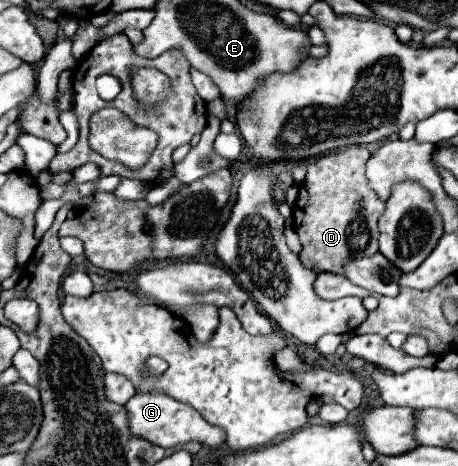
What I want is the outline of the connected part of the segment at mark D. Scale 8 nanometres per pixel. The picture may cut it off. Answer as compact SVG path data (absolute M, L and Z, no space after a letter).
M349 146L339 152L319 156L307 168L307 178L299 186L299 198L293 204L295 232L301 240L301 262L313 272L331 272L343 276L343 264L353 256L373 256L377 250L377 220L385 210L367 186L365 162L369 150L365 146Z

